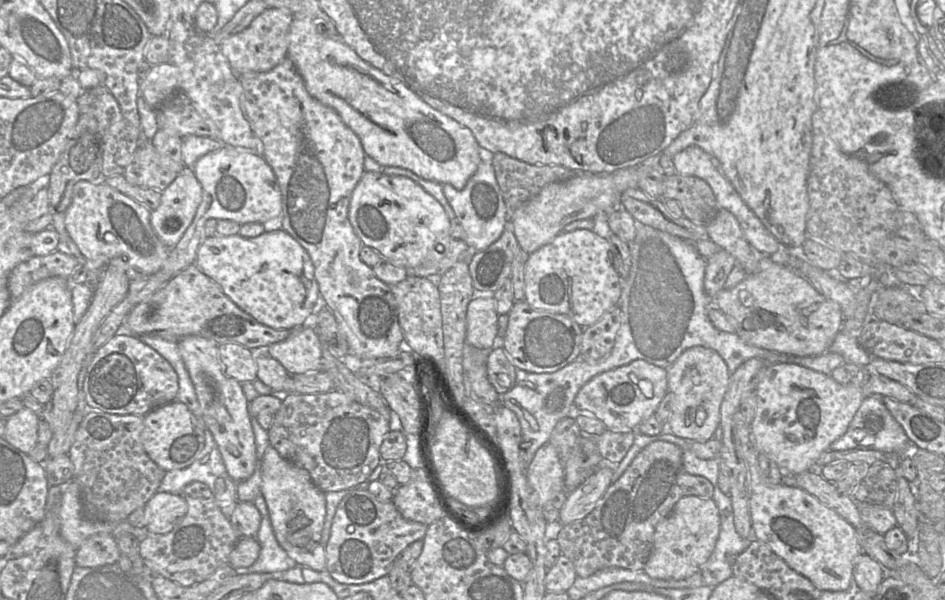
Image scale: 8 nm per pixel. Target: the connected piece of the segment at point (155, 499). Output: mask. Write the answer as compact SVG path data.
M156 492L146 503L149 534L166 534L180 522L188 510L181 494Z

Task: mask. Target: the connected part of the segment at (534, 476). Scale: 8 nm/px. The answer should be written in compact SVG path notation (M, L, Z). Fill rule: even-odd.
M550 443L542 445L527 469L527 480L539 506L543 509L560 491L565 491L565 470L556 448Z

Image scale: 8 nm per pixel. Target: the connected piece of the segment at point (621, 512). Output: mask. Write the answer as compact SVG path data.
M654 441L646 446L632 461L622 476L612 483L594 510L585 518L562 527L556 540L561 554L574 565L577 577L586 578L606 568L643 570L651 553L655 528L672 511L683 497L696 496L702 499L713 497L714 485L705 477L687 473L683 466L684 450L668 441Z

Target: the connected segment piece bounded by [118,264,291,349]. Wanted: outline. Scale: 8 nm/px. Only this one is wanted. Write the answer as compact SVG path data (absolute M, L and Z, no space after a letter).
M195 264L175 274L158 291L135 305L118 334L158 335L178 342L184 336L196 335L218 344L238 343L249 349L269 346L285 340L291 330L274 329L258 322L224 294L220 285L204 274Z

